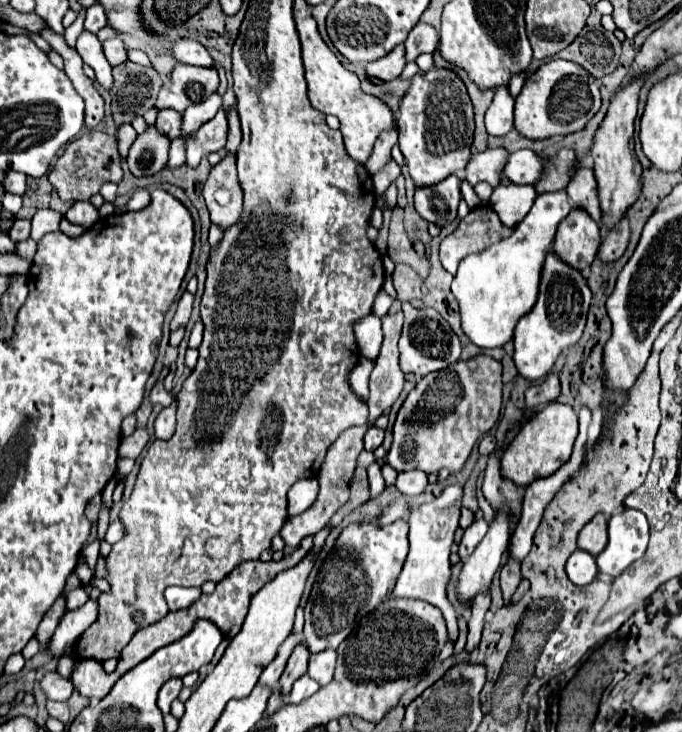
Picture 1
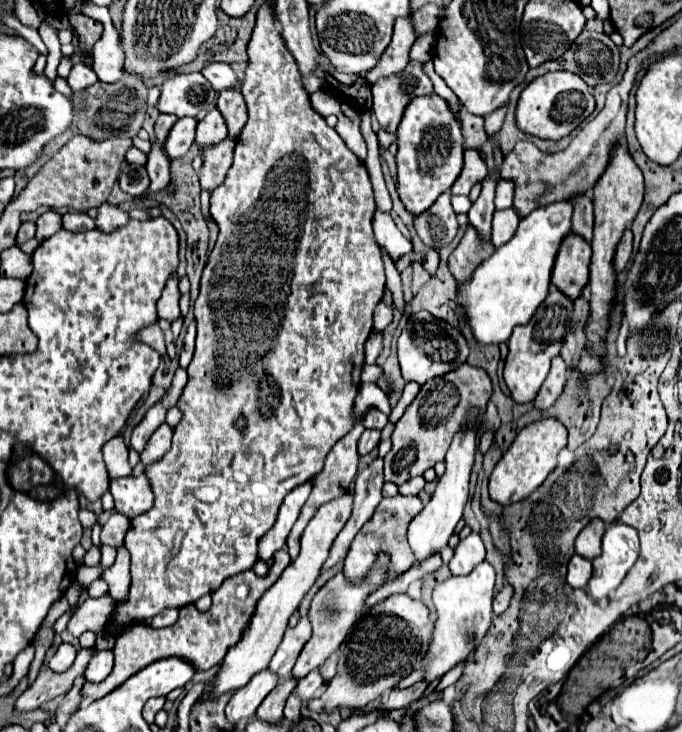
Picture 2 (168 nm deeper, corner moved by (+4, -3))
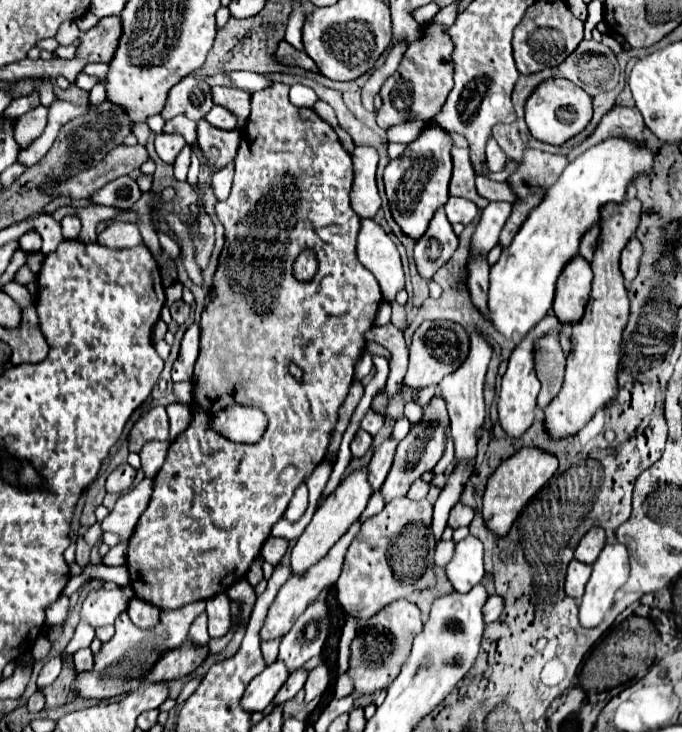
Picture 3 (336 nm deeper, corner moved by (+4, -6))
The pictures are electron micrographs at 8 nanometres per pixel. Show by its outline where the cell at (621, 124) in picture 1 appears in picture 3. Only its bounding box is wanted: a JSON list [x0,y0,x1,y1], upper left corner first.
[544,199,640,439]

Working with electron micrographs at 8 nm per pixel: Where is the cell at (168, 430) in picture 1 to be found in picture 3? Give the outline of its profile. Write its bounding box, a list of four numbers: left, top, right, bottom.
[140,441,170,477]

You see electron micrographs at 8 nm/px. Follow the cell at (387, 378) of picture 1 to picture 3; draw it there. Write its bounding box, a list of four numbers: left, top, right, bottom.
[360,409,385,435]

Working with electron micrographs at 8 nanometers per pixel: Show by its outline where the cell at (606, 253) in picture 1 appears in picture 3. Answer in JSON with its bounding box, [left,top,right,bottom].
[620,237,642,279]

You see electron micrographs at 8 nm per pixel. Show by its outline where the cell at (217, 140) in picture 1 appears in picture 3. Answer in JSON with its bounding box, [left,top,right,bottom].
[206,105,236,129]

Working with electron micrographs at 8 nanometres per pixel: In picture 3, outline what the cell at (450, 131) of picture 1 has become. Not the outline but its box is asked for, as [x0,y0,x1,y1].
[384,125,452,241]

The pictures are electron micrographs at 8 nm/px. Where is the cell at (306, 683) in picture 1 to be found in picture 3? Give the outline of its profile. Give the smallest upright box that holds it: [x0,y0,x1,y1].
[304,665,332,703]

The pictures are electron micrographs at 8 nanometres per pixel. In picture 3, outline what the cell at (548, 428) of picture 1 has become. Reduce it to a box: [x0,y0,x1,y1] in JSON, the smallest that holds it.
[482,447,558,537]

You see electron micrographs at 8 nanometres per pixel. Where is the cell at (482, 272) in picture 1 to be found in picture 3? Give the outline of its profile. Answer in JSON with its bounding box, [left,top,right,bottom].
[488,137,654,343]

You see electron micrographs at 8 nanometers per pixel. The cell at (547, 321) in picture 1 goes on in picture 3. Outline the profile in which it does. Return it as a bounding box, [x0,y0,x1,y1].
[498,317,562,437]

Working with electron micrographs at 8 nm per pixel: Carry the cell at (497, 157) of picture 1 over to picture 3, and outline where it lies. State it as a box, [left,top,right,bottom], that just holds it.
[450,147,488,209]

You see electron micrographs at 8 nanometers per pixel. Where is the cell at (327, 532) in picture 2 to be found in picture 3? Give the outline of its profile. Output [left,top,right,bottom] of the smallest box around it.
[292,467,374,573]

